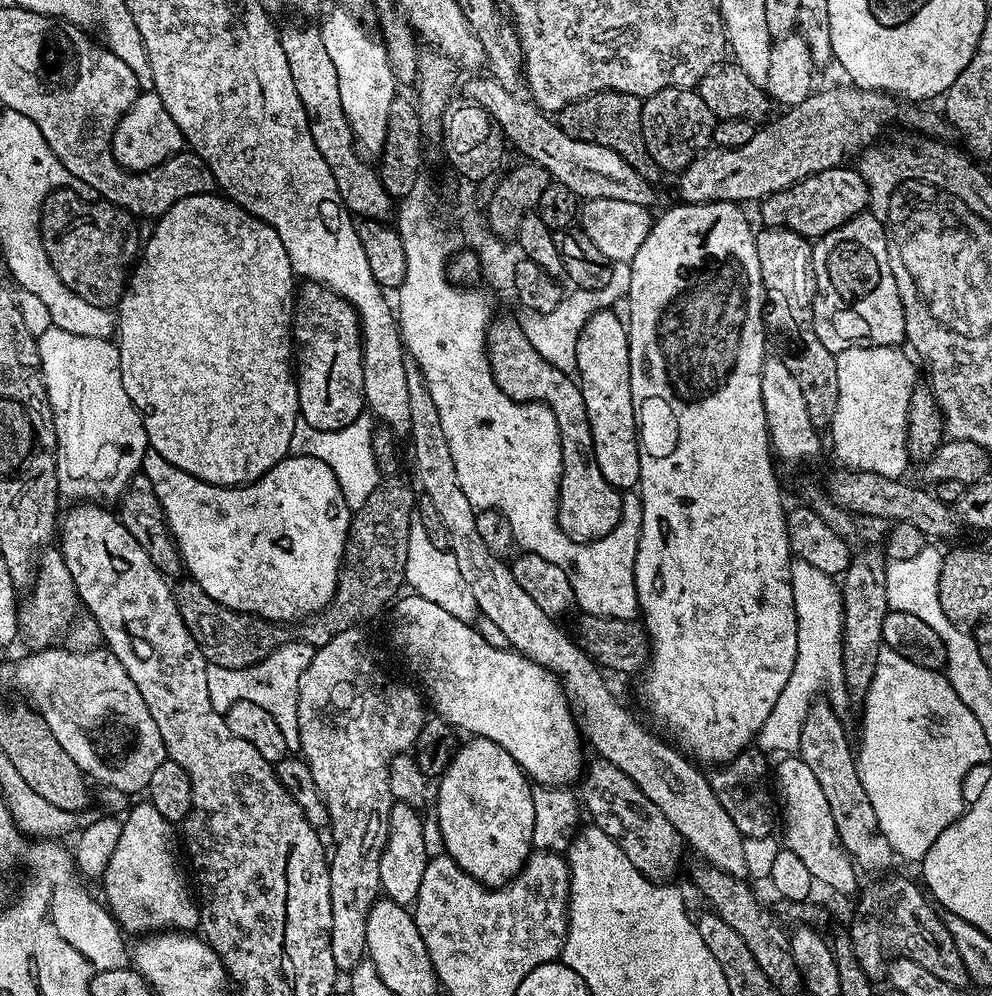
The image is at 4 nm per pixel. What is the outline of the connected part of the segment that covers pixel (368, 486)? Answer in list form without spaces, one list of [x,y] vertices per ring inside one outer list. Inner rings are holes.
[[[361,414],[350,426],[328,432],[311,428],[303,418],[300,418],[297,419],[294,435],[290,438],[290,453],[293,456],[314,457],[326,462],[338,478],[343,497],[346,498],[349,508],[356,511],[363,502],[366,502],[366,498],[373,493],[382,478],[372,448],[373,427],[373,417],[368,414]]]

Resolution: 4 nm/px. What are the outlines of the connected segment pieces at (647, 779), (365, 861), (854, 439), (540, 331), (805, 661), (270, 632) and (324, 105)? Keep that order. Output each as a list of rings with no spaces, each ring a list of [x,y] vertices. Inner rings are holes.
[[[411,358],[405,359],[404,366],[406,390],[410,390],[410,441],[412,460],[416,463],[414,480],[422,495],[434,502],[434,510],[438,510],[438,518],[442,518],[442,526],[446,526],[449,549],[458,562],[458,570],[462,570],[462,578],[466,578],[466,586],[470,586],[470,594],[474,594],[479,615],[485,616],[520,655],[530,658],[557,676],[564,686],[564,695],[577,721],[582,725],[587,743],[589,740],[596,747],[595,755],[618,766],[622,774],[630,777],[636,783],[636,788],[642,790],[642,794],[646,794],[646,798],[650,798],[650,802],[662,810],[662,814],[666,814],[670,826],[678,830],[681,840],[686,842],[691,851],[693,848],[704,859],[701,861],[731,876],[747,877],[744,836],[738,826],[734,826],[734,818],[726,814],[722,802],[718,802],[711,779],[707,775],[703,776],[699,772],[701,769],[671,743],[663,744],[651,736],[616,701],[615,694],[604,681],[605,673],[592,663],[575,639],[569,633],[567,636],[556,625],[559,623],[546,615],[528,597],[526,590],[514,582],[511,567],[501,557],[495,556],[486,542],[482,542],[482,538],[478,538],[477,509],[473,508],[466,494],[462,494],[462,486],[458,486],[454,457],[450,455],[446,433],[442,431],[442,421],[434,407],[434,398],[430,398],[422,370],[418,362]]]
[[[351,628],[334,638],[330,638],[330,642],[326,642],[322,647],[315,649],[310,666],[306,666],[306,670],[298,682],[298,698],[296,699],[296,705],[298,706],[298,734],[300,735],[298,752],[302,759],[310,766],[310,774],[314,776],[314,782],[322,794],[324,805],[328,811],[330,833],[332,832],[332,840],[336,843],[336,849],[331,849],[328,866],[328,873],[330,874],[330,906],[332,907],[330,954],[334,954],[334,966],[337,973],[340,974],[351,974],[366,959],[368,951],[368,947],[366,946],[366,918],[370,914],[372,905],[376,903],[378,897],[381,895],[378,866],[380,865],[380,859],[384,853],[386,838],[388,837],[388,815],[394,803],[390,794],[388,765],[391,764],[395,756],[411,753],[415,749],[416,740],[426,719],[426,713],[424,713],[424,708],[426,712],[425,697],[415,687],[412,689],[408,684],[399,684],[394,677],[387,676],[380,669],[380,664],[372,657],[372,652],[368,649],[368,644],[364,641],[362,633],[363,631],[360,628]]]
[[[899,347],[895,348],[851,348],[845,352],[836,353],[836,365],[838,366],[838,410],[834,414],[830,425],[830,433],[832,432],[832,448],[836,451],[836,456],[841,460],[843,467],[848,470],[855,470],[857,472],[873,472],[879,476],[886,477],[887,480],[901,479],[910,465],[908,451],[905,448],[907,442],[907,410],[910,402],[911,394],[915,391],[918,385],[916,379],[916,368],[912,365],[913,357],[907,351],[901,350]]]
[[[617,260],[611,263],[610,279],[606,285],[598,290],[572,290],[569,291],[558,306],[550,314],[538,315],[536,313],[525,313],[521,317],[521,328],[526,334],[527,341],[530,342],[534,350],[546,358],[556,369],[566,373],[573,373],[577,364],[577,340],[586,322],[594,313],[607,311],[619,299],[625,299],[628,295],[631,281],[632,265],[629,261]]]
[[[793,559],[792,593],[794,610],[798,618],[798,654],[794,670],[790,674],[790,682],[786,682],[782,694],[778,694],[778,702],[774,702],[774,710],[770,710],[766,722],[762,722],[758,744],[768,754],[772,754],[772,751],[792,754],[799,749],[800,727],[809,706],[817,699],[816,691],[824,684],[824,672],[820,668],[832,668],[836,678],[844,675],[841,656],[843,634],[841,585],[833,577],[822,574],[822,570],[810,566],[810,562]]]
[[[191,578],[181,579],[175,585],[176,605],[182,614],[182,622],[186,622],[186,630],[198,642],[202,654],[209,665],[218,668],[248,668],[252,664],[262,662],[275,648],[289,643],[289,629],[275,620],[261,620],[245,612],[235,612],[210,598],[202,586],[198,586]]]
[[[292,24],[281,29],[280,41],[286,62],[290,62],[290,78],[294,78],[294,90],[298,90],[298,98],[306,110],[314,146],[318,154],[322,154],[326,166],[330,166],[334,182],[338,182],[342,202],[353,217],[387,221],[394,212],[394,198],[382,186],[379,171],[373,165],[372,168],[368,165],[371,163],[357,148],[355,134],[352,133],[350,122],[342,108],[338,72],[326,50],[319,27]]]

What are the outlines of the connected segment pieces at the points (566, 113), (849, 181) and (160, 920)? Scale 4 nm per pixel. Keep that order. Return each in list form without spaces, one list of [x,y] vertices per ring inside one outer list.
[[[599,92],[581,100],[575,100],[558,114],[560,129],[570,138],[579,141],[594,141],[594,143],[612,148],[624,161],[642,175],[644,180],[657,183],[662,171],[647,153],[641,128],[641,97],[622,94],[621,92]]]
[[[841,166],[822,170],[813,176],[784,188],[773,196],[765,196],[759,205],[763,223],[769,228],[789,228],[799,236],[819,238],[840,228],[847,220],[861,215],[869,207],[868,183],[862,179],[855,167]]]
[[[150,802],[143,803],[134,805],[128,817],[123,817],[118,846],[114,846],[114,854],[110,854],[110,862],[102,877],[103,903],[128,934],[160,934],[165,930],[195,933],[200,926],[200,906],[190,887],[189,877],[186,872],[184,877],[180,860],[172,849],[174,825],[162,818]]]

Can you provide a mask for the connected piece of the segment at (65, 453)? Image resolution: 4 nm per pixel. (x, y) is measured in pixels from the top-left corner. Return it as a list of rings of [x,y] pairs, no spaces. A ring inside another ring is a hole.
[[[51,328],[45,332],[39,333],[36,336],[36,345],[38,346],[38,354],[40,355],[40,375],[44,378],[44,388],[48,392],[48,404],[52,407],[52,421],[54,422],[54,430],[56,431],[56,486],[60,489],[61,497],[68,498],[68,496],[76,496],[72,498],[79,498],[84,502],[106,502],[104,500],[112,500],[112,502],[119,501],[121,494],[124,492],[124,488],[130,482],[130,478],[141,471],[144,458],[148,455],[150,449],[148,447],[148,435],[144,429],[144,417],[141,416],[140,411],[130,402],[130,394],[126,394],[126,386],[122,386],[122,370],[120,369],[120,350],[115,343],[112,344],[108,340],[103,340],[100,336],[83,336],[83,331],[72,331],[70,329]]]

